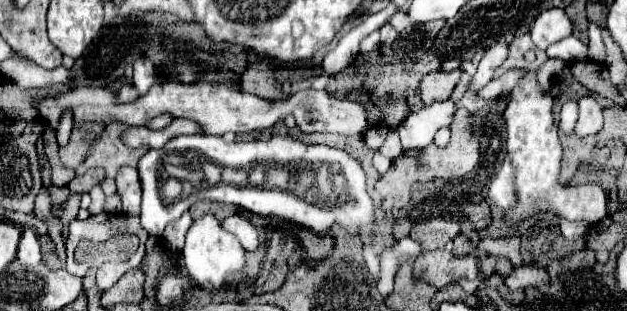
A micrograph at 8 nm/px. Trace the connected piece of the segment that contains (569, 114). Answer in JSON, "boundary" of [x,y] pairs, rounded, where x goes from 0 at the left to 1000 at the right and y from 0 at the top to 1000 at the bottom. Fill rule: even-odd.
{"boundary":[[[904,322],[901,334],[898,334],[898,347],[895,347],[895,379],[892,379],[892,405],[895,405],[895,418],[898,424],[914,424],[914,412],[917,412],[917,392],[920,392],[920,354],[923,354],[923,341],[920,341],[920,322]]]}

